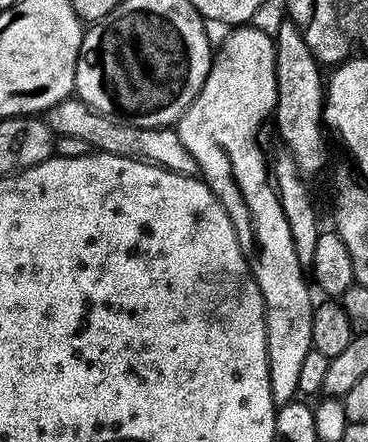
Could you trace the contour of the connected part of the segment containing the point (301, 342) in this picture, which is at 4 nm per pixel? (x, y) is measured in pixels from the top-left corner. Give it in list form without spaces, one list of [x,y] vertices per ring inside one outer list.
[[[237,26],[232,29],[233,32],[225,41],[222,42],[221,48],[216,53],[213,61],[213,69],[207,74],[207,78],[203,82],[203,86],[199,90],[199,94],[191,102],[189,109],[183,113],[180,120],[177,121],[175,127],[179,138],[183,142],[183,146],[187,146],[187,150],[191,150],[191,154],[195,158],[200,175],[204,177],[210,188],[217,194],[218,200],[221,201],[225,208],[226,214],[233,219],[233,228],[237,232],[237,240],[245,249],[245,255],[249,262],[249,271],[257,280],[259,290],[263,294],[263,302],[265,303],[265,333],[267,334],[267,354],[269,355],[269,381],[271,382],[271,394],[273,395],[274,405],[280,406],[289,403],[298,395],[297,387],[299,386],[299,369],[303,366],[303,358],[307,358],[307,354],[313,349],[311,342],[311,318],[313,317],[314,301],[309,301],[309,288],[305,285],[303,271],[299,264],[299,259],[296,258],[295,246],[292,244],[291,230],[289,229],[287,218],[284,217],[284,211],[281,208],[280,198],[270,184],[270,169],[267,167],[267,158],[265,162],[265,152],[261,149],[261,144],[257,141],[257,135],[261,132],[261,123],[265,119],[267,121],[274,115],[274,108],[277,102],[276,92],[276,50],[274,48],[274,37],[268,32],[260,32],[254,26]]]

